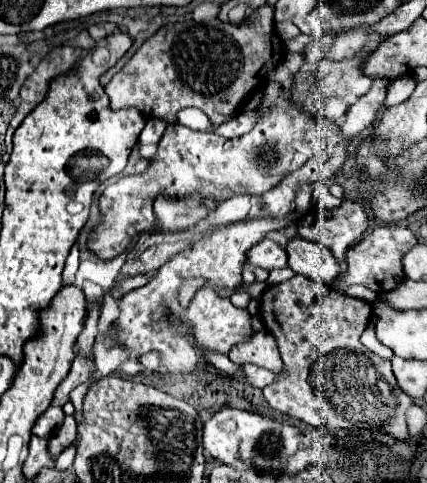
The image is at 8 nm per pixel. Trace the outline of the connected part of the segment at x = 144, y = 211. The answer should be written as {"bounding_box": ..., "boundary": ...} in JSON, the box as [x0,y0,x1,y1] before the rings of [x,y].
{"bounding_box":[88,103,314,259],"boundary":[[[278,103],[272,107],[268,117],[262,117],[256,127],[236,139],[226,139],[216,133],[194,131],[180,123],[168,125],[154,155],[150,167],[136,177],[122,177],[108,185],[100,197],[100,211],[104,213],[104,223],[94,227],[90,233],[88,247],[100,259],[114,259],[124,253],[130,237],[126,227],[136,223],[138,231],[154,233],[152,201],[160,193],[186,197],[200,193],[202,197],[216,197],[218,201],[230,199],[246,189],[248,195],[260,195],[280,183],[284,175],[298,169],[312,155],[312,145],[308,131],[314,123],[306,113],[300,113],[292,103]]]}

